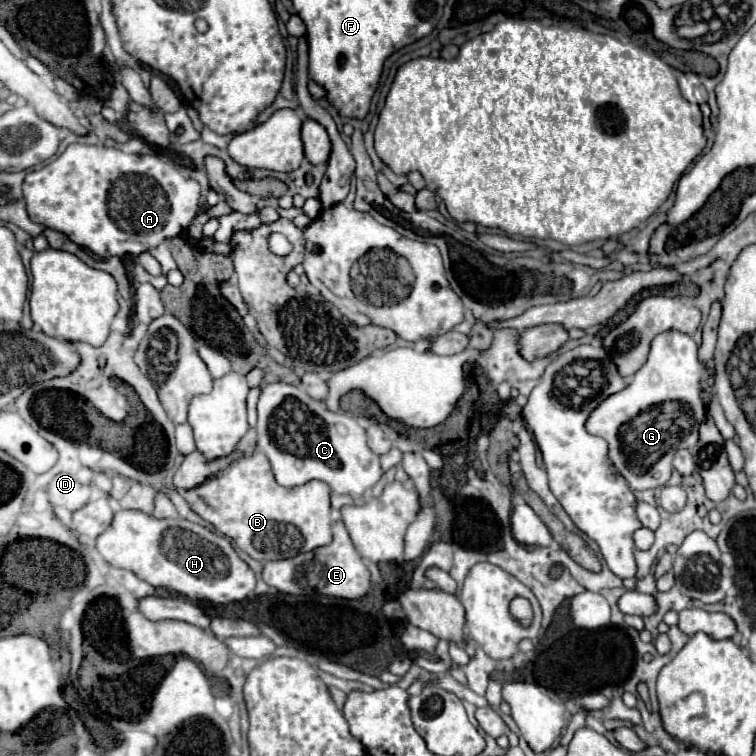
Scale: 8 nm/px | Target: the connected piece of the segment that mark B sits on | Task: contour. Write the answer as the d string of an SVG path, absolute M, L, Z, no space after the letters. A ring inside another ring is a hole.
M254 452L246 458L240 458L232 466L228 466L218 478L210 480L208 484L202 484L194 490L182 492L184 500L190 504L190 508L206 522L214 526L214 530L222 536L228 536L236 548L246 552L254 560L282 560L292 558L300 552L310 552L314 548L326 546L332 540L332 520L330 520L330 488L328 484L320 480L312 480L304 486L296 488L284 488L280 486L270 470L270 462L264 454Z

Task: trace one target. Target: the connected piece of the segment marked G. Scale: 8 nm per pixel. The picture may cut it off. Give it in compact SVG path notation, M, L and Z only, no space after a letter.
M662 332L654 338L646 364L626 388L608 396L590 412L586 430L608 442L610 462L632 490L664 486L672 474L674 452L698 442L698 424L706 414L706 404L700 398L702 376L704 368L698 360L696 342L688 334Z

